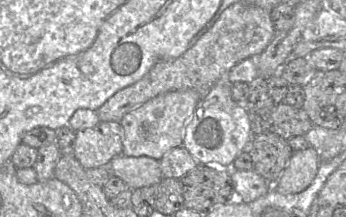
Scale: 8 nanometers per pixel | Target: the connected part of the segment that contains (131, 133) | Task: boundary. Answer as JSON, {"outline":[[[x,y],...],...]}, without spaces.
{"outline":[[[195,90],[170,91],[128,112],[120,121],[123,127],[122,155],[161,160],[172,149],[183,146],[185,129],[201,99],[202,95]]]}

